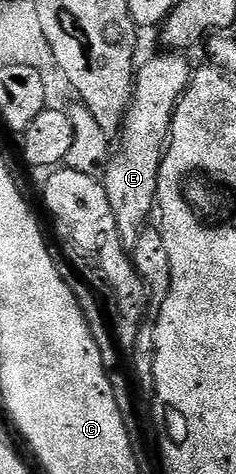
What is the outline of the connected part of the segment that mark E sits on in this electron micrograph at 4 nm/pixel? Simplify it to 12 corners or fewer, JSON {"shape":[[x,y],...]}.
{"shape":[[179,53],[142,60],[101,176],[127,252],[156,210]]}

